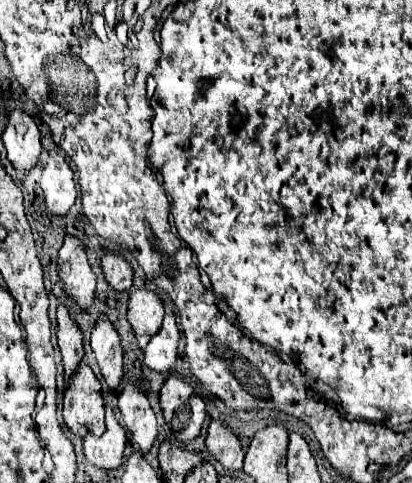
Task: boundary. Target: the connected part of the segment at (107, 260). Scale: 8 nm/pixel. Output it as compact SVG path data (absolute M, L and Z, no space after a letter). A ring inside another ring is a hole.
M105 254L101 258L101 270L109 286L117 292L125 292L133 286L133 270L125 258L119 254Z

